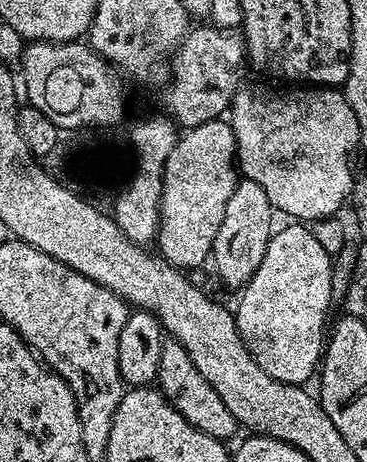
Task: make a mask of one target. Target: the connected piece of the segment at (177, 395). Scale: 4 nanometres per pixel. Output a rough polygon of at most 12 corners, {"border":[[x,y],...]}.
{"border":[[171,336],[156,382],[194,428],[221,440],[238,430],[222,396]]}

